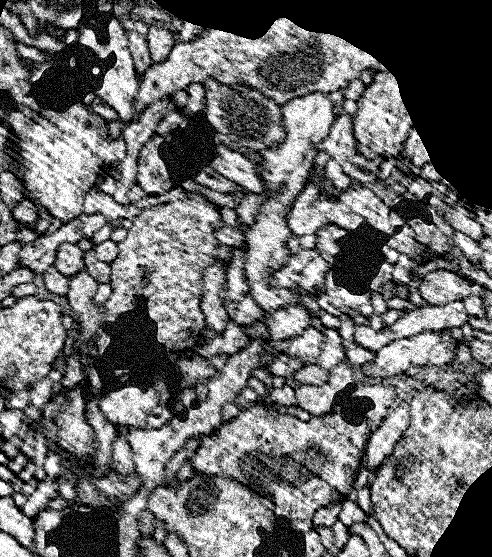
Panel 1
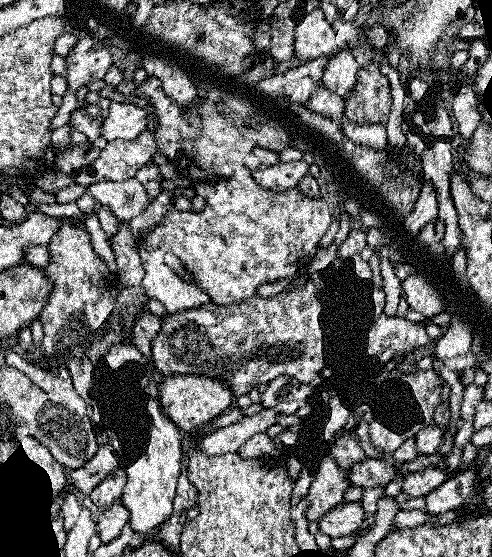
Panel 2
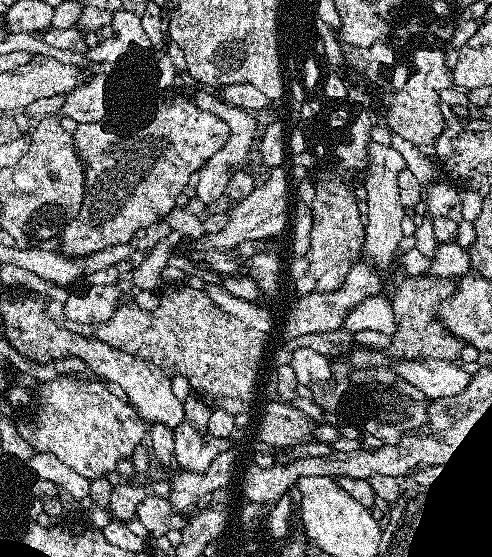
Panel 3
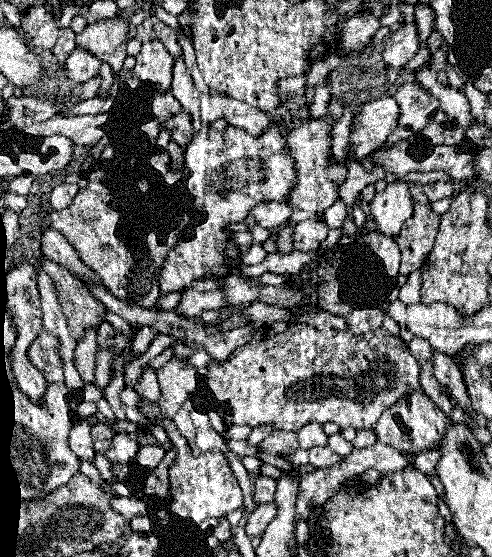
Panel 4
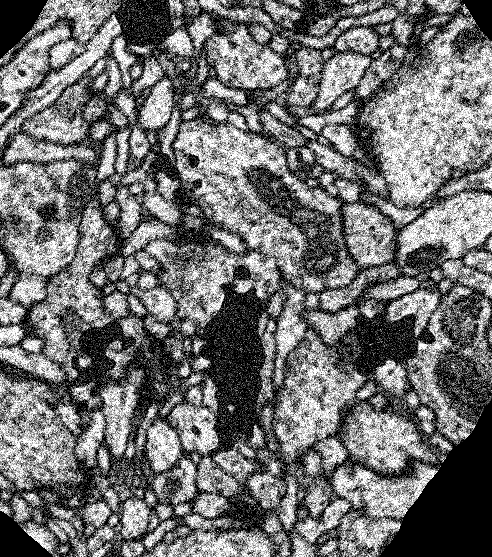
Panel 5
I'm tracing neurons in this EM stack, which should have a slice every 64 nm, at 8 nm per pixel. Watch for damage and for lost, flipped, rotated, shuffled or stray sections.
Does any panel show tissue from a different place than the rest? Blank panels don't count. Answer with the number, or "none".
none

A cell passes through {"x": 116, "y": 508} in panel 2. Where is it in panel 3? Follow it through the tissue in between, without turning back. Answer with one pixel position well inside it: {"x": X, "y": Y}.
{"x": 358, "y": 489}

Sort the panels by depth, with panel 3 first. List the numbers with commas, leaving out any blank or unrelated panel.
3, 1, 4, 5, 2

